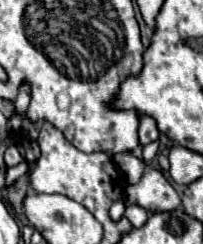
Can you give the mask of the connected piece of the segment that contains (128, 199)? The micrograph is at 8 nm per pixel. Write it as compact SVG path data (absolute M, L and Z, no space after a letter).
M146 168L140 182L130 184L124 192L124 206L132 204L148 212L170 212L180 206L180 196L160 170Z

